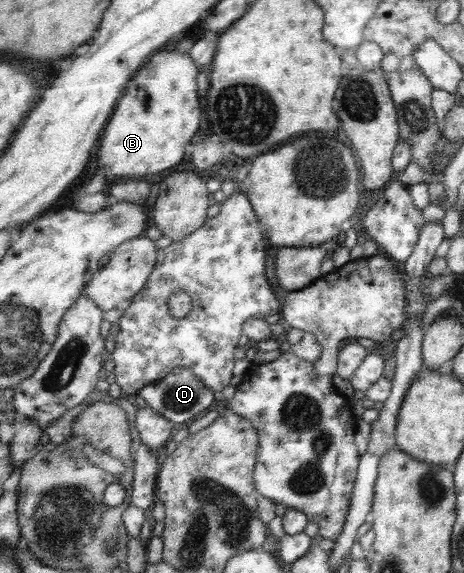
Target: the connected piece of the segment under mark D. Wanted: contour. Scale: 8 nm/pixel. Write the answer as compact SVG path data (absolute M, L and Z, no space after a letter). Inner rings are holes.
M187 367L175 368L165 379L145 385L139 394L146 400L150 408L165 416L169 421L179 424L189 422L189 420L195 421L198 417L204 416L215 404L215 399L220 398L215 390L205 386L205 382L198 374L195 374L195 371Z

